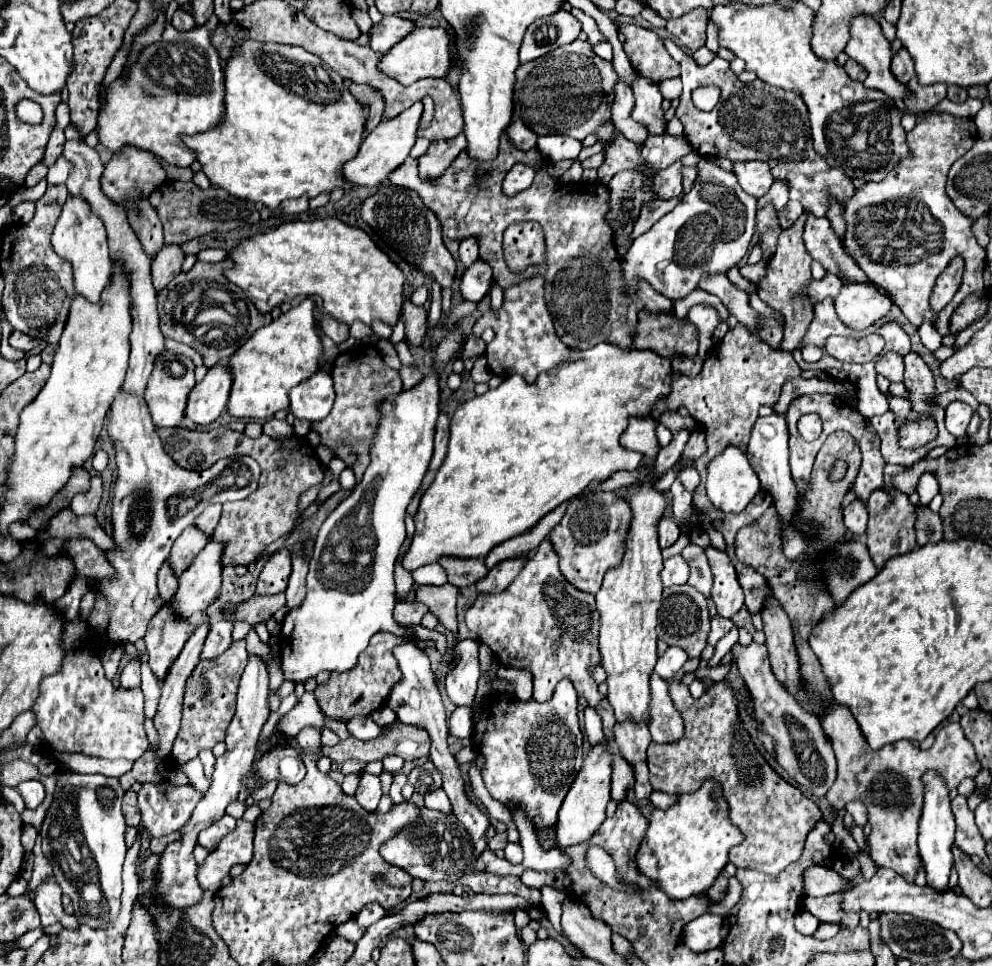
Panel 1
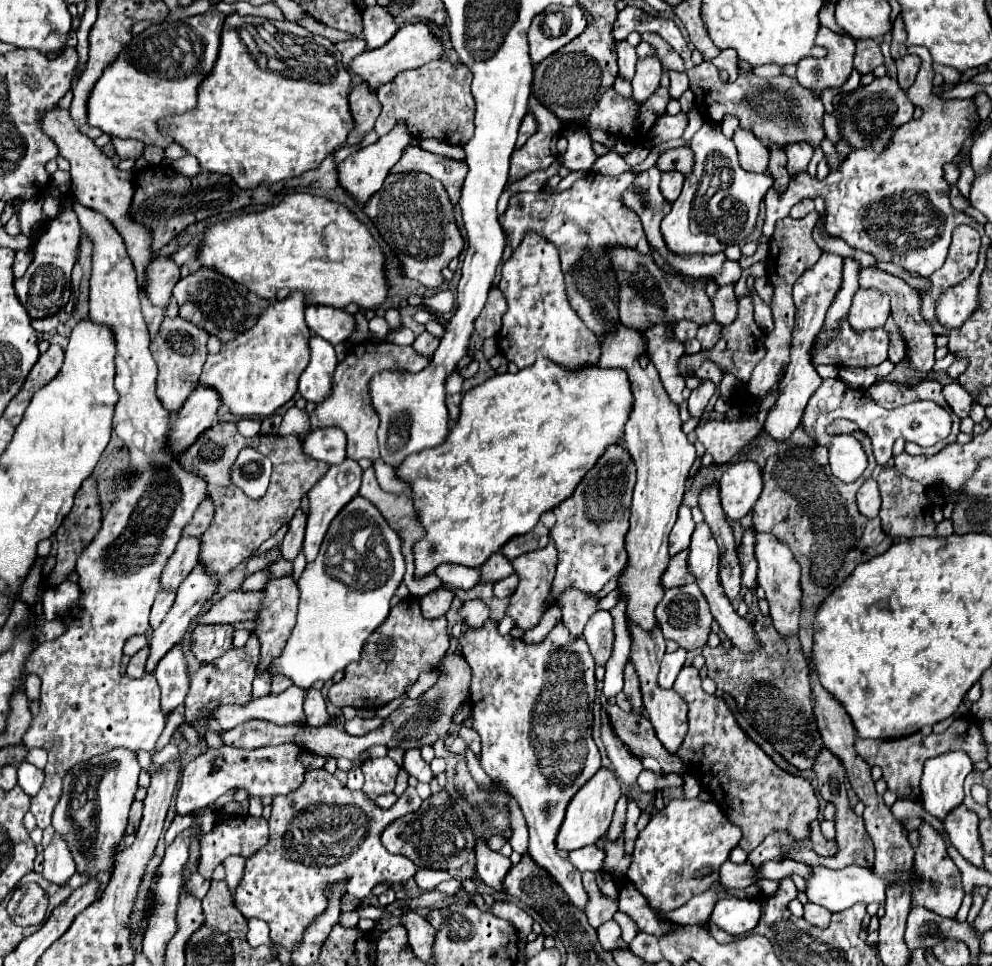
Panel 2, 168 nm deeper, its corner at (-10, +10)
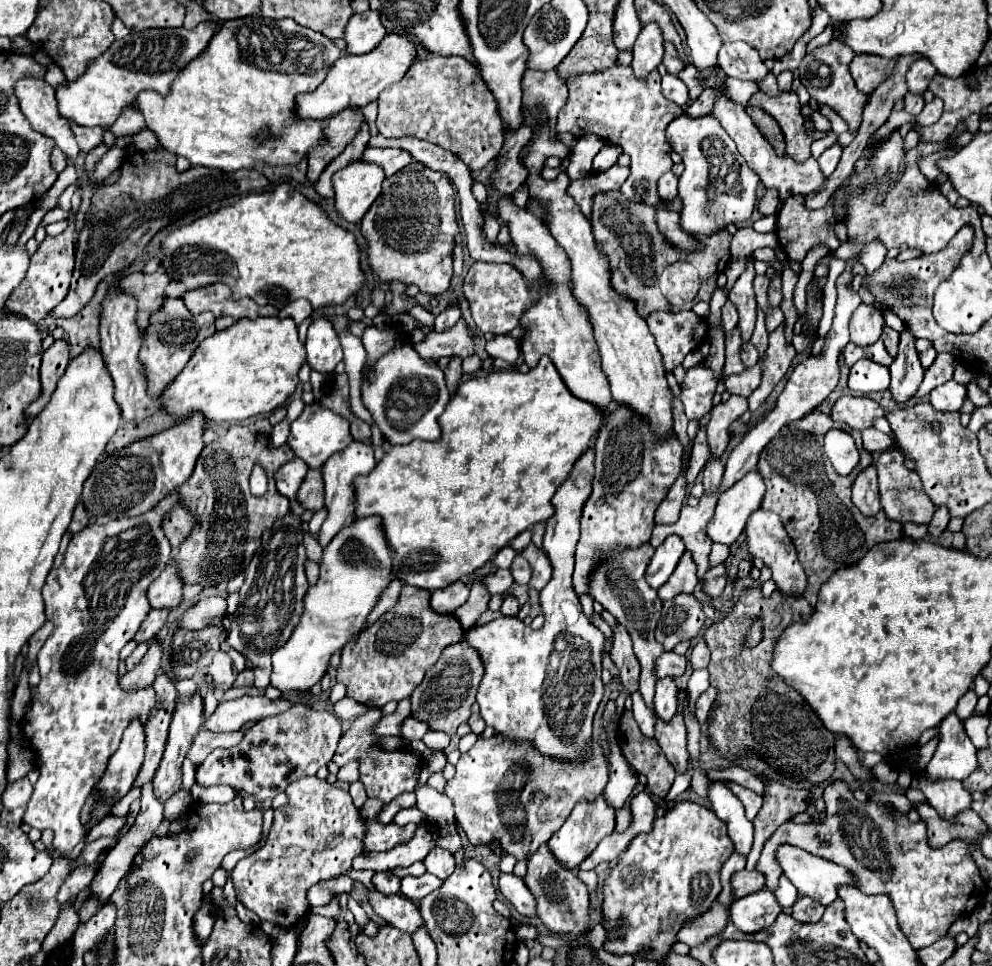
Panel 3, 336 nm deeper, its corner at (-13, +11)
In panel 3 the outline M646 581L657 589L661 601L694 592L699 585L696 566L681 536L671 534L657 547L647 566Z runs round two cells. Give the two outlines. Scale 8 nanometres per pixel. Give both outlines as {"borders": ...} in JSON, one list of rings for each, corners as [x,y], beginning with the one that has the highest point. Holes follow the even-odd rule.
{"borders":[[[[675,534],[667,536],[657,547],[646,571],[646,581],[649,587],[658,589],[665,584],[675,571],[681,555],[686,551],[683,538]]],[[[685,551],[669,580],[657,589],[659,599],[666,601],[675,598],[679,594],[691,594],[697,584],[699,585],[699,580],[696,576],[696,566],[692,554]]]]}

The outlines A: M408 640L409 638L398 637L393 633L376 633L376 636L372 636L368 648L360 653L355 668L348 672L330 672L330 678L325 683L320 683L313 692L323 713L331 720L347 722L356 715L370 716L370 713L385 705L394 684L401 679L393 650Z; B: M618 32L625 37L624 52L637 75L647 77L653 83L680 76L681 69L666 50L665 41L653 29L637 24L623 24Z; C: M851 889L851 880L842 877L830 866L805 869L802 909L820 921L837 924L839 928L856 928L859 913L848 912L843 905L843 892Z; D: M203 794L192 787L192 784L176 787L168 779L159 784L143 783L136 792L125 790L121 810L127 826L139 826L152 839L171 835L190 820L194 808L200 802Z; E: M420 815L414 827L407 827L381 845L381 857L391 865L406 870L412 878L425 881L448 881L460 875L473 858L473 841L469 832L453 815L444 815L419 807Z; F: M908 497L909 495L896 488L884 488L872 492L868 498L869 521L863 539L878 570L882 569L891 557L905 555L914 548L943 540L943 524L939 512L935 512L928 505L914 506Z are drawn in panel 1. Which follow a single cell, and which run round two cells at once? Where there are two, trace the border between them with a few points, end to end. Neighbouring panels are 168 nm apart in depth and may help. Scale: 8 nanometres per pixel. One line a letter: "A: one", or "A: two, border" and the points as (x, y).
A: one
B: one
C: two, border (842, 892), (836, 891), (822, 896), (804, 895)
D: two, border (138, 792), (137, 804), (141, 816), (141, 826)
E: one
F: two, border (915, 506), (913, 531), (917, 546)

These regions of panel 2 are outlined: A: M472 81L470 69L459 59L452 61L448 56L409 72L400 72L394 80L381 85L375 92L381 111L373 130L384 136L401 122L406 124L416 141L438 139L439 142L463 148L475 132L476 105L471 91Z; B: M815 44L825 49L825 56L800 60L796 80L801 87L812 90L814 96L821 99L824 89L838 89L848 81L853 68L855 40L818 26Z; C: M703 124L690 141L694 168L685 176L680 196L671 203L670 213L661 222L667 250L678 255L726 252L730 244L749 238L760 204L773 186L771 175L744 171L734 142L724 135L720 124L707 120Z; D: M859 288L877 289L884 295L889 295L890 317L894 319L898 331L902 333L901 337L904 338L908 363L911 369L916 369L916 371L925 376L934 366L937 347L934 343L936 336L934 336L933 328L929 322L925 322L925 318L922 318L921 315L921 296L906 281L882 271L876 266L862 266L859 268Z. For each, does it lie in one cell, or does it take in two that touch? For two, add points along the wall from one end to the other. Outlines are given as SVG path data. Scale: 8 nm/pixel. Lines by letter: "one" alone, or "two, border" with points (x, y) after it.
A: one
B: one
C: one
D: one

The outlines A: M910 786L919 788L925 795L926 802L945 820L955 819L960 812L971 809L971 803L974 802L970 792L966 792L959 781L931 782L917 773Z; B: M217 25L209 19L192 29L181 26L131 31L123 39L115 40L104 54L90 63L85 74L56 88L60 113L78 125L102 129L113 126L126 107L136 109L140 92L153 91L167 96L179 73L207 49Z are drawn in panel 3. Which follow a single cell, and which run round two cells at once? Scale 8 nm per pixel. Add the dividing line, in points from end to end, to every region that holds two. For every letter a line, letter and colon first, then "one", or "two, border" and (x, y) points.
A: one
B: one

